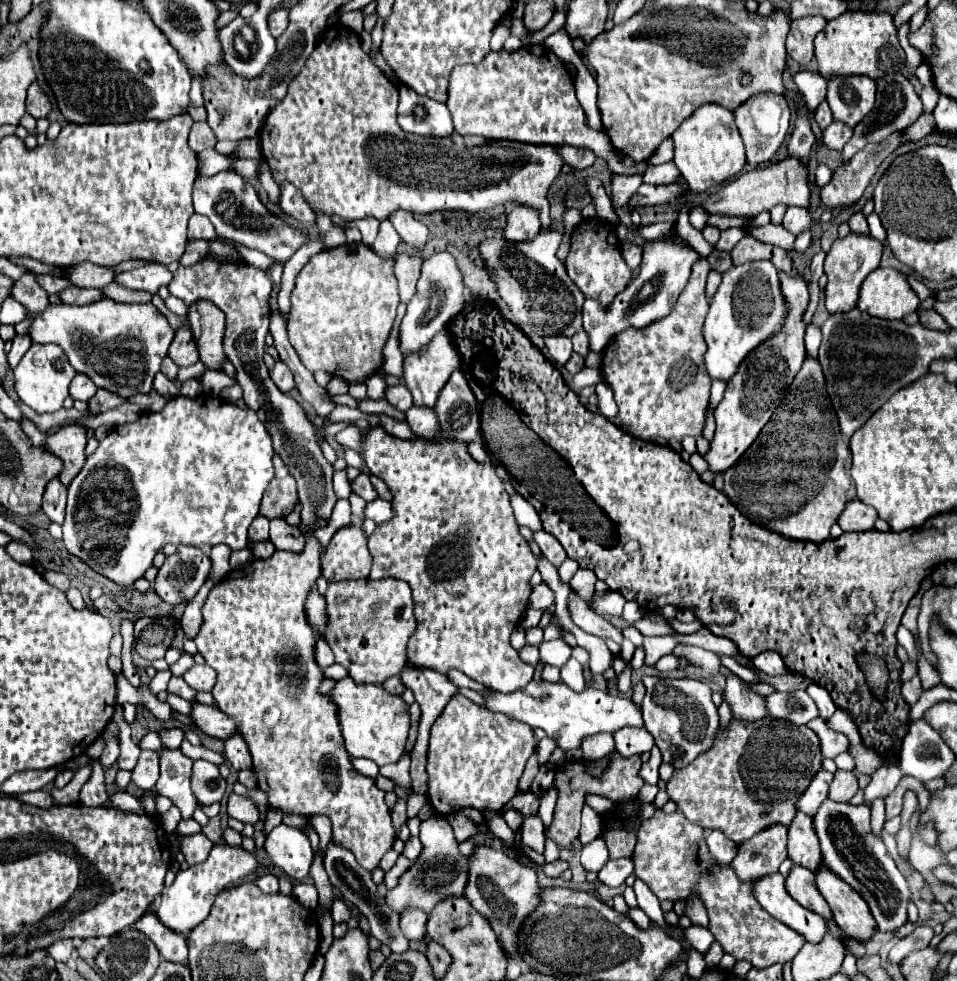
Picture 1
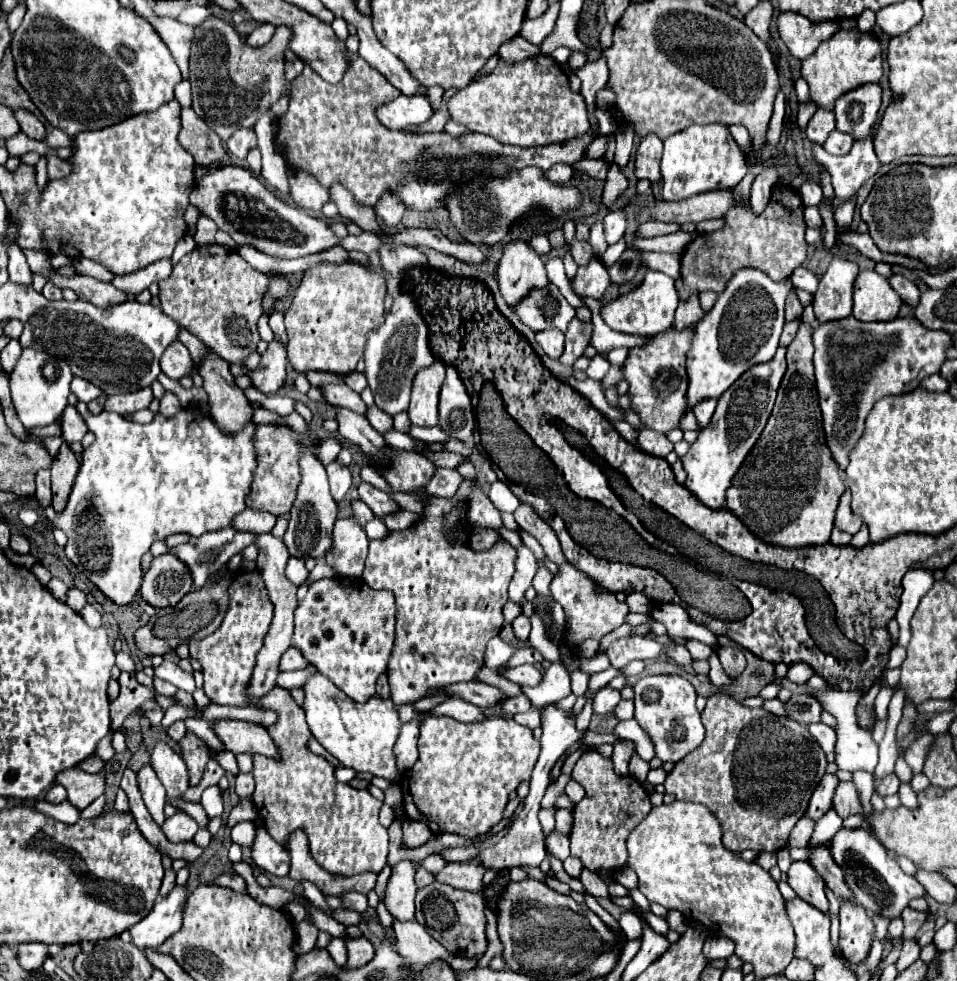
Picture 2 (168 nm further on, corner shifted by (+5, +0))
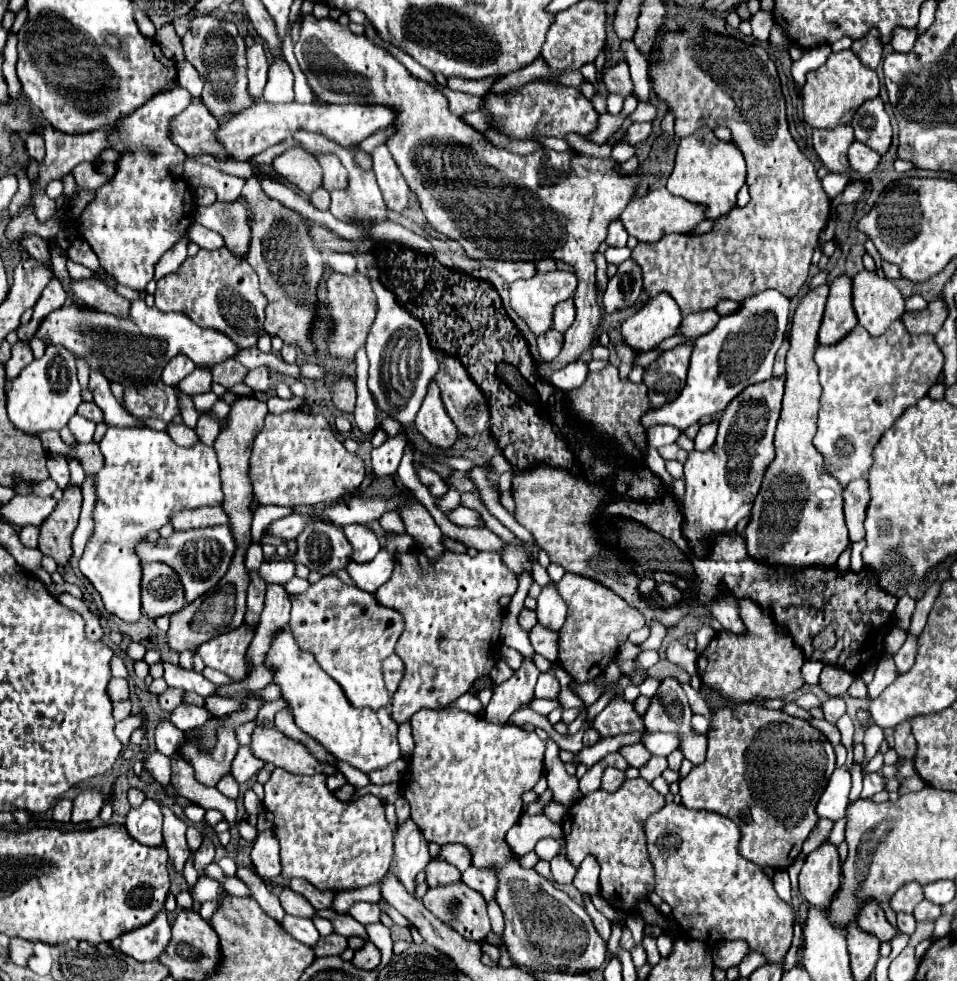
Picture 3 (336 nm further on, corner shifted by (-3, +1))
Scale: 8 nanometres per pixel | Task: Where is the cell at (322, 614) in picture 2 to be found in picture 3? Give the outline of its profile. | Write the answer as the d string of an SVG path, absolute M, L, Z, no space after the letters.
M326 575L318 583L310 585L310 589L298 595L296 601L292 603L290 631L298 647L312 653L318 665L344 689L350 705L380 709L380 707L386 707L390 701L384 687L384 679L382 679L382 661L394 651L398 635L404 629L402 621L404 619L400 613L388 607L380 607L380 603L376 601L372 593L358 589L356 585L346 585L336 575Z

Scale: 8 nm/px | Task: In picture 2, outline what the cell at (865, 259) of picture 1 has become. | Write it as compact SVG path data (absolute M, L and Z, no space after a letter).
M834 258L814 294L814 314L820 324L848 318L852 314L852 288L858 264Z

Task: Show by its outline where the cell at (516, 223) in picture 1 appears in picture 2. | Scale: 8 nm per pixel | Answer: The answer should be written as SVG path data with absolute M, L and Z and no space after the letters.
M516 240L504 248L496 274L500 294L510 308L516 308L516 304L528 298L530 292L550 286L542 258L524 240Z

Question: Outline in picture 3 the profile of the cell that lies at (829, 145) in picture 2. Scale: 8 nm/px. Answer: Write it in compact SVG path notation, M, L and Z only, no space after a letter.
M854 141L852 147L848 149L848 161L850 161L850 167L860 171L860 173L870 173L876 163L880 161L880 155L876 151L872 151L870 147L864 147L864 143L860 141Z

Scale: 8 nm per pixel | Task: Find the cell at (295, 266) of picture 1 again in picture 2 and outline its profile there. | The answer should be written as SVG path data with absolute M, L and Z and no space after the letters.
M278 340L268 344L268 350L262 354L262 360L254 372L250 372L252 386L264 394L278 392L286 380L286 350Z

